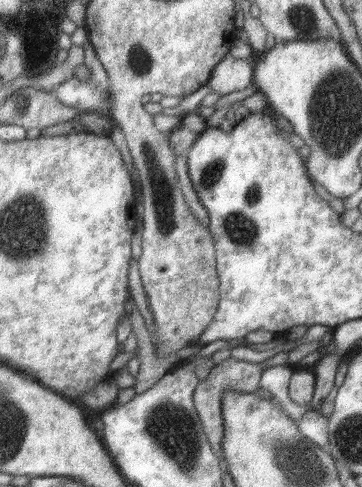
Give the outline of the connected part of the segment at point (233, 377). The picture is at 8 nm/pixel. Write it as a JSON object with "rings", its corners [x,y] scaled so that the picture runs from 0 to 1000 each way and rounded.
{"rings":[[[630,735],[608,749],[591,752],[566,780],[552,782],[547,791],[544,811],[544,840],[555,850],[561,873],[566,875],[569,899],[577,901],[580,914],[588,916],[591,930],[602,938],[613,938],[610,959],[627,963],[616,930],[613,906],[619,903],[619,864],[613,854],[613,823],[624,803],[657,803],[666,807],[704,807],[715,797],[715,782],[727,766],[718,745],[696,745],[680,741],[652,739],[649,735]]]}

